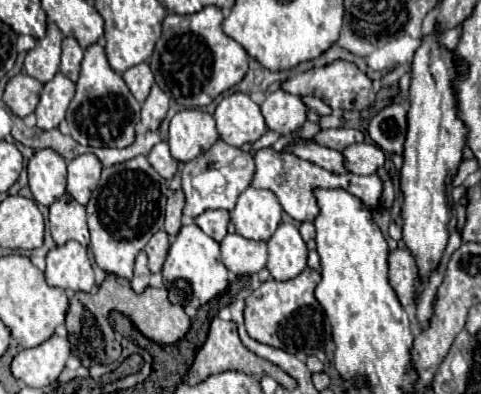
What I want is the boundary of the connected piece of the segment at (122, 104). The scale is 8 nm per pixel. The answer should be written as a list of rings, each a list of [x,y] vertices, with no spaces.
[[[101,42],[91,44],[85,50],[85,58],[81,64],[77,92],[67,110],[67,124],[71,130],[71,138],[81,146],[101,148],[125,148],[135,138],[135,124],[139,122],[141,104],[131,96],[127,84],[123,82],[121,74],[117,74],[109,62]]]

